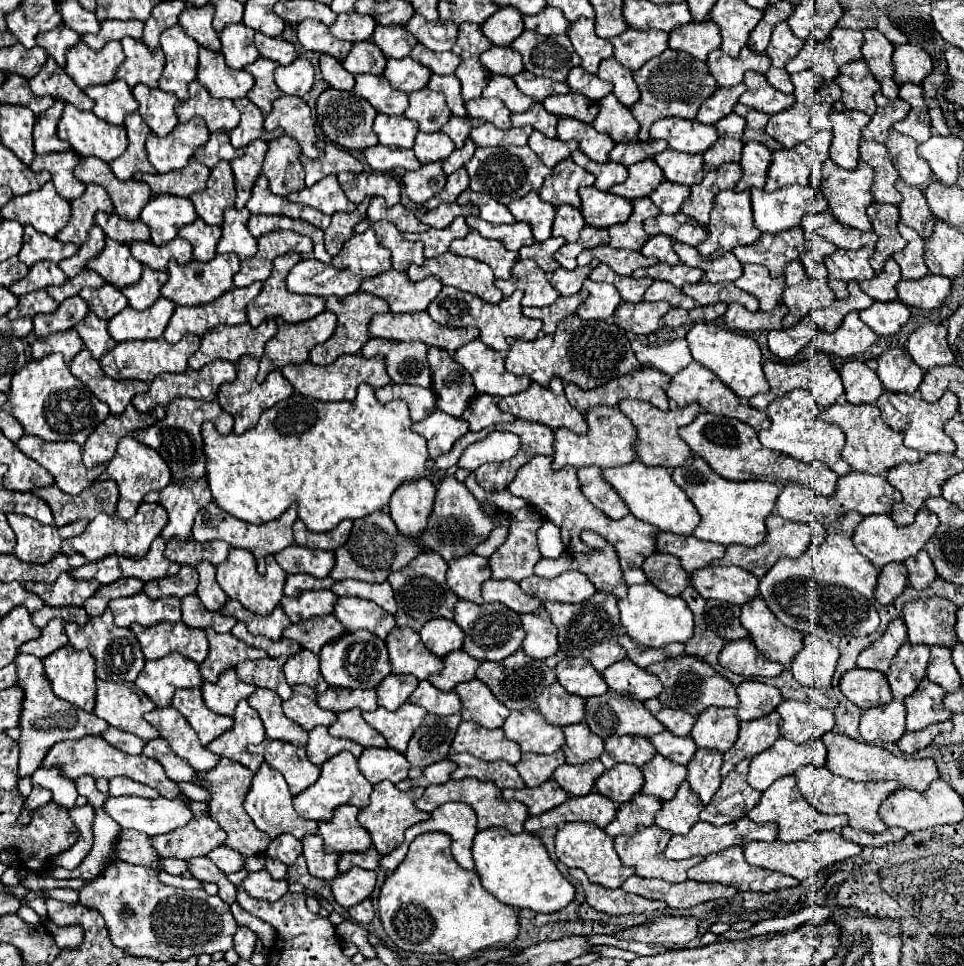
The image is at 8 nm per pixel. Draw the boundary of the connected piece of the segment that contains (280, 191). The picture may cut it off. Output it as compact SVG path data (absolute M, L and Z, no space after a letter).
M282 135L268 143L268 151L262 165L262 175L268 179L274 195L290 195L292 191L304 189L304 169L300 163L298 143Z

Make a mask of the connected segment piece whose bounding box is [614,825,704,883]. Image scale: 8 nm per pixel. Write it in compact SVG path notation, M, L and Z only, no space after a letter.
M640 827L640 831L636 831L636 835L620 835L614 839L614 847L622 859L624 865L630 865L636 869L636 875L640 877L656 877L656 879L664 879L664 881L670 881L670 883L682 883L688 879L686 871L694 865L698 865L704 857L696 855L696 857L690 857L690 859L682 859L682 861L670 861L664 857L664 849L666 849L666 843L668 839L672 837L670 831L664 831L662 827Z

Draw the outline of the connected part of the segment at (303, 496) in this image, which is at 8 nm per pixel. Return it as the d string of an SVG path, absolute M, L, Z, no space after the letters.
M362 383L358 387L358 395L354 401L334 401L334 403L324 403L324 401L316 401L312 397L304 397L300 395L298 391L294 391L294 395L290 399L284 399L280 403L276 403L274 407L270 407L268 411L264 411L264 415L260 417L258 425L248 429L246 433L242 435L226 435L222 437L216 427L210 423L210 421L204 421L202 423L202 439L204 439L204 455L206 455L206 477L208 477L208 485L210 485L210 491L212 491L212 497L216 501L216 505L220 509L224 509L226 513L230 513L232 517L236 519L242 519L246 523L254 523L254 525L260 525L260 523L268 523L268 521L274 521L278 519L290 503L298 503L298 509L300 509L300 521L314 533L320 533L320 531L332 531L340 521L344 519L360 519L360 517L366 517L370 515L372 511L378 511L382 507L388 505L390 501L390 495L394 493L394 489L398 485L402 485L404 481L412 481L412 479L418 479L418 477L426 477L426 461L428 461L428 449L426 449L426 441L414 433L410 429L412 421L410 421L410 415L408 415L408 407L404 401L390 401L386 405L378 403L376 397L374 397L374 387L368 387L366 383Z

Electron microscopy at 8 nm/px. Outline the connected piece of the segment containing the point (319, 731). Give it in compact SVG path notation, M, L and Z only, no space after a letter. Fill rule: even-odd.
M318 725L310 731L306 751L308 751L308 759L314 765L322 765L324 761L328 761L330 757L334 757L336 753L340 753L344 749L350 751L354 757L360 757L360 753L362 753L362 745L358 745L354 741L348 741L348 739L334 739L328 733L328 729L322 727L322 725Z

